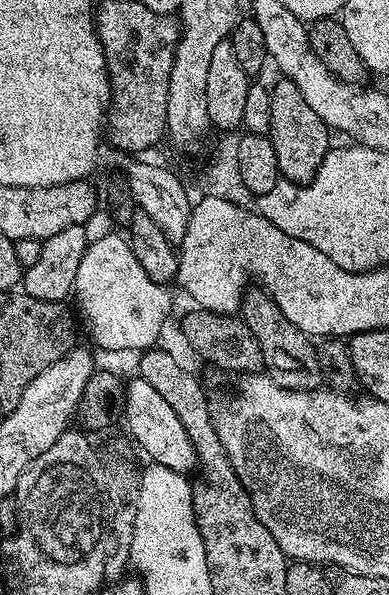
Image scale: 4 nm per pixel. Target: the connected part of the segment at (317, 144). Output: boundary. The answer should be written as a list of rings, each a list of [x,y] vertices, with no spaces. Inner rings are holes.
[[[279,78],[278,84],[273,84],[270,96],[272,97],[272,125],[270,126],[270,140],[272,149],[276,149],[278,173],[281,178],[291,183],[308,183],[320,169],[324,157],[332,146],[332,132],[316,112],[304,101],[300,89],[290,79]]]

